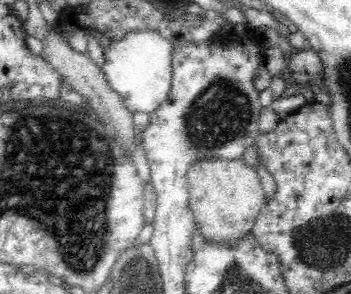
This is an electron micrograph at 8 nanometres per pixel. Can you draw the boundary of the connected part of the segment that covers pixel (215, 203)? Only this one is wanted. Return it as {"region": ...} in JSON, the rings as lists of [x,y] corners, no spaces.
{"region":[[[197,157],[187,170],[189,210],[205,241],[234,241],[254,228],[265,203],[265,191],[256,169],[243,160],[223,157]]]}

